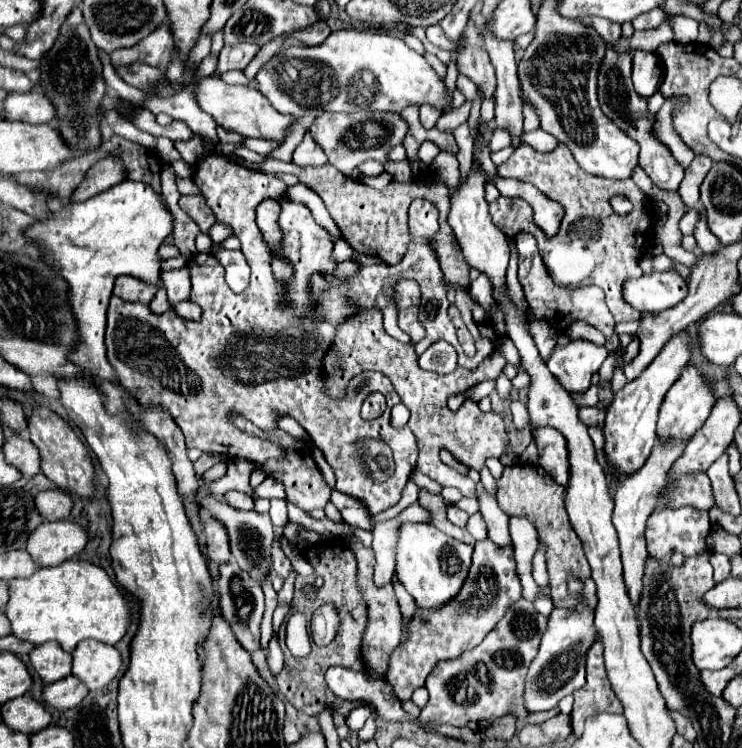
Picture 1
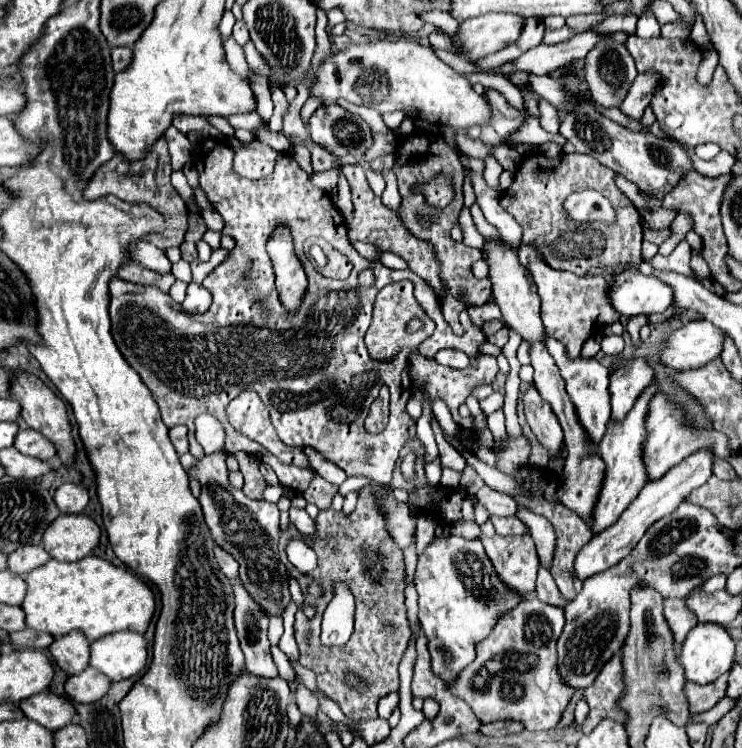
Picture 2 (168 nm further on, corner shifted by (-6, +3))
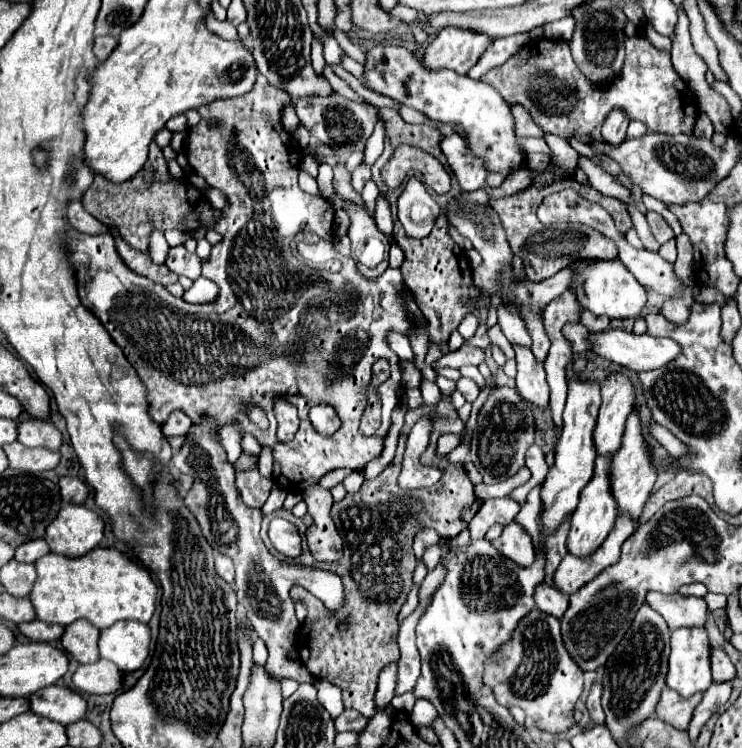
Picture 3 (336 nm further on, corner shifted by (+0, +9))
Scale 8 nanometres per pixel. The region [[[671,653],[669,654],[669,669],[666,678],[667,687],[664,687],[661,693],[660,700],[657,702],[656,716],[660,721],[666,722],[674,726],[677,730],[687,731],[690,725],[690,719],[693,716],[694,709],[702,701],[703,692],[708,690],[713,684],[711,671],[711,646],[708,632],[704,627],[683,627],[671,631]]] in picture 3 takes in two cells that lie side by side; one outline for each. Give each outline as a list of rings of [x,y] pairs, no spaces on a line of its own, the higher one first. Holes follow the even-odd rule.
[[[683,627],[671,631],[671,653],[669,654],[669,669],[666,678],[667,687],[683,698],[705,692],[713,684],[711,671],[711,646],[708,632],[704,627]]]
[[[664,687],[657,702],[656,716],[660,721],[674,726],[677,730],[687,731],[694,709],[702,701],[703,693],[683,698],[670,687]]]

